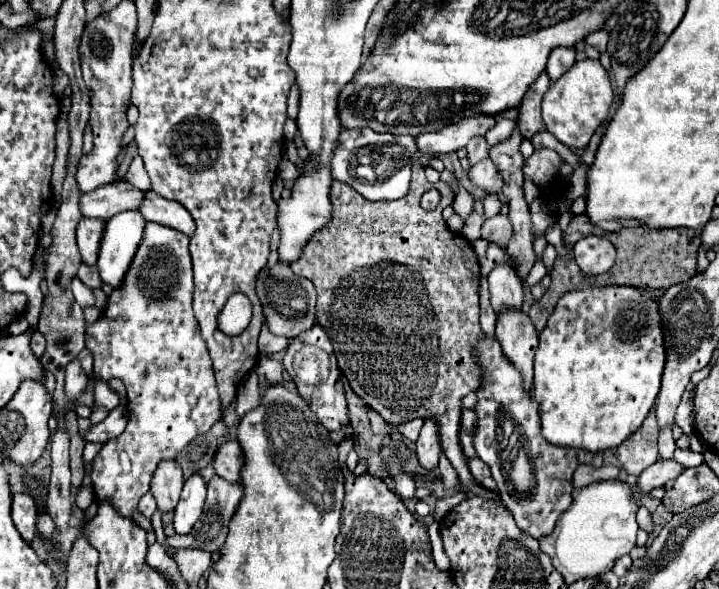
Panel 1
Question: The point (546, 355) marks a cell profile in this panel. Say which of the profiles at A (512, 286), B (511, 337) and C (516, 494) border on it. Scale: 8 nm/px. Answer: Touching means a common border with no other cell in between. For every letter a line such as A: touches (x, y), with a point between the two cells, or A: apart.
A: apart
B: touches (533, 361)
C: touches (541, 426)

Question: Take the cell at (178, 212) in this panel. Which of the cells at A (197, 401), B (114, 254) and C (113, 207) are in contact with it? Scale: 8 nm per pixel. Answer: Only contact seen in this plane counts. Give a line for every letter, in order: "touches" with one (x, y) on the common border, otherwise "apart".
A: touches (171, 227)
B: touches (142, 215)
C: touches (142, 201)

